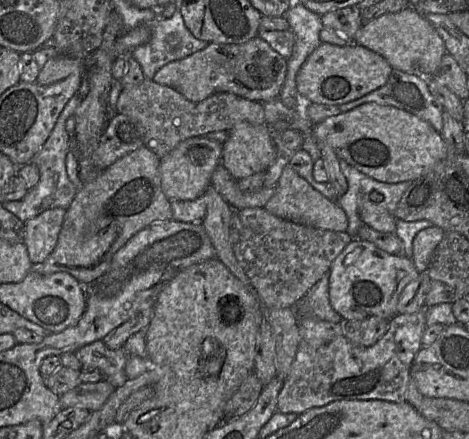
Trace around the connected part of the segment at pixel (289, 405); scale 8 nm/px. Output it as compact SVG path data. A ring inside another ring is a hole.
M423 306L413 314L396 314L389 320L387 332L372 346L362 347L353 344L344 335L326 344L314 347L300 341L290 373L279 392L277 411L302 414L314 407L322 407L340 400L383 400L394 403L406 401L406 392L411 379L410 369L418 351L422 348L421 338L427 328L426 311Z

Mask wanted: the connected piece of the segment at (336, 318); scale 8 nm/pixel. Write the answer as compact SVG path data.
M329 270L297 301L294 308L297 317L313 316L317 319L344 324L344 320L329 301Z

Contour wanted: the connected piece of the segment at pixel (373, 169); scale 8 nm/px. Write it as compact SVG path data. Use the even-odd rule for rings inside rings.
M375 102L362 104L314 124L312 135L317 141L328 144L339 158L369 177L384 183L415 181L428 174L447 156L447 146L441 133L430 123L407 111Z

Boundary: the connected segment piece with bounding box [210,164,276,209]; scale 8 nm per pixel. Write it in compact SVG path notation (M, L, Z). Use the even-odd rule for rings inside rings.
M219 164L213 171L210 186L213 187L233 209L264 207L276 192L275 187L262 187L253 192L242 191L229 171Z

